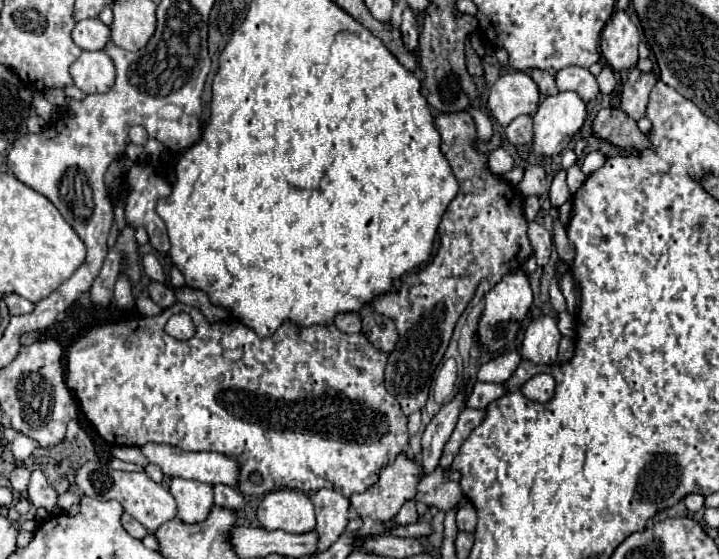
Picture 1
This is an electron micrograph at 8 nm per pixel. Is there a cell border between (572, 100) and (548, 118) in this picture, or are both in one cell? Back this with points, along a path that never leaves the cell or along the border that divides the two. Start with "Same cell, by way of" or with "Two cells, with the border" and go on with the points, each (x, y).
Same cell, by way of (558, 110)

